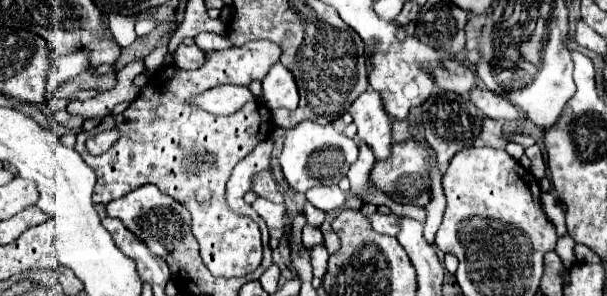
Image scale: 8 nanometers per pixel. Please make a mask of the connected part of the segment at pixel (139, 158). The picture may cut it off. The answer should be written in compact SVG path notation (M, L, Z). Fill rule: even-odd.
M250 41L242 47L208 53L206 65L196 71L184 71L178 67L158 71L124 113L106 117L90 133L78 133L74 149L98 177L92 201L108 205L138 185L154 183L166 195L186 205L192 213L192 231L200 243L204 265L212 275L244 277L252 273L263 256L260 229L252 219L236 215L228 209L224 191L234 165L242 161L258 141L270 137L274 127L272 115L264 105L250 101L238 113L218 117L194 105L192 97L222 83L248 85L252 81L260 81L278 59L278 45L270 41ZM110 129L116 129L120 139L106 153L90 155L86 151L86 139Z

